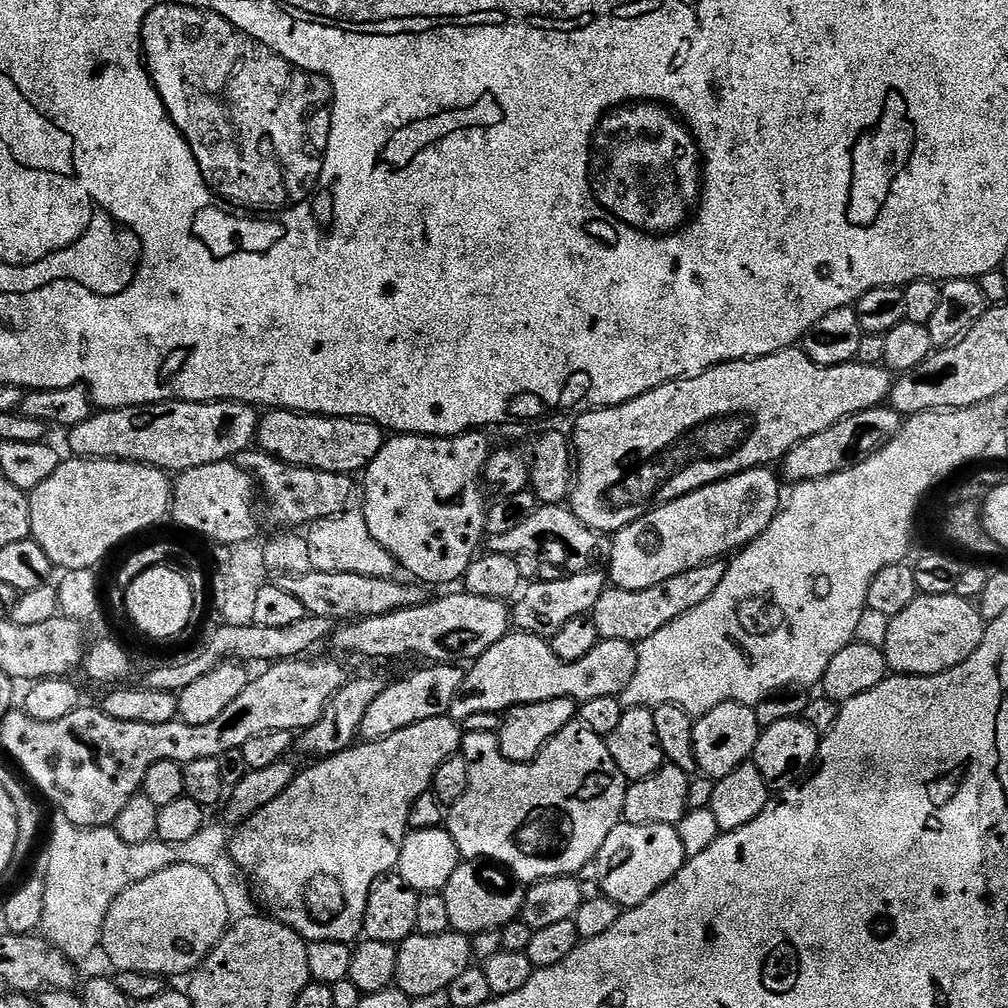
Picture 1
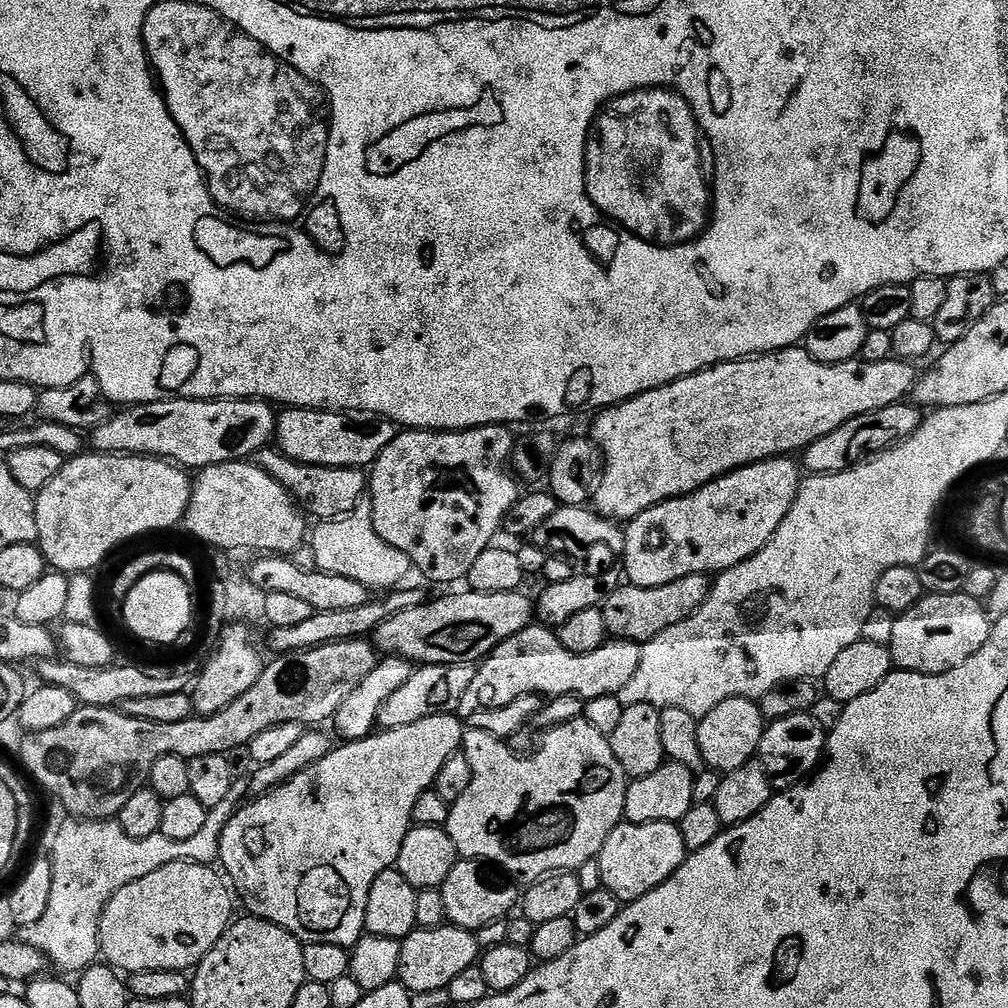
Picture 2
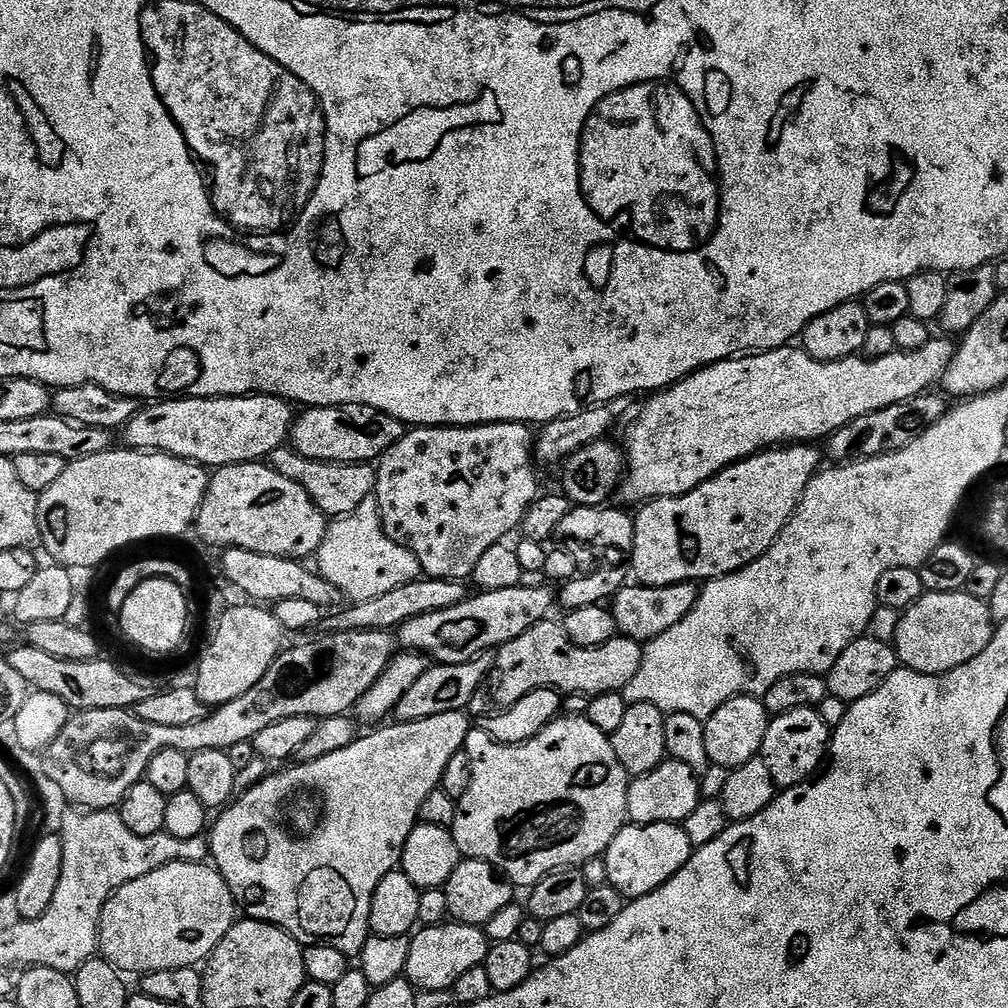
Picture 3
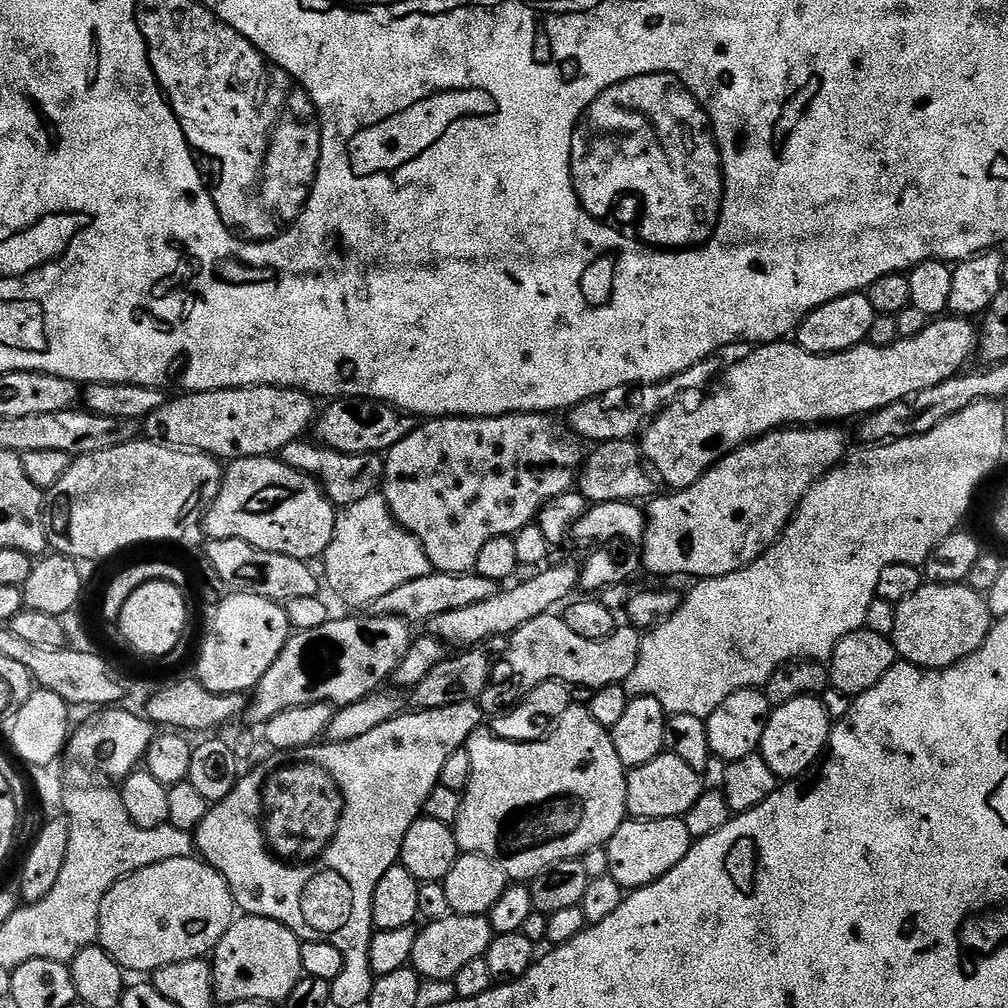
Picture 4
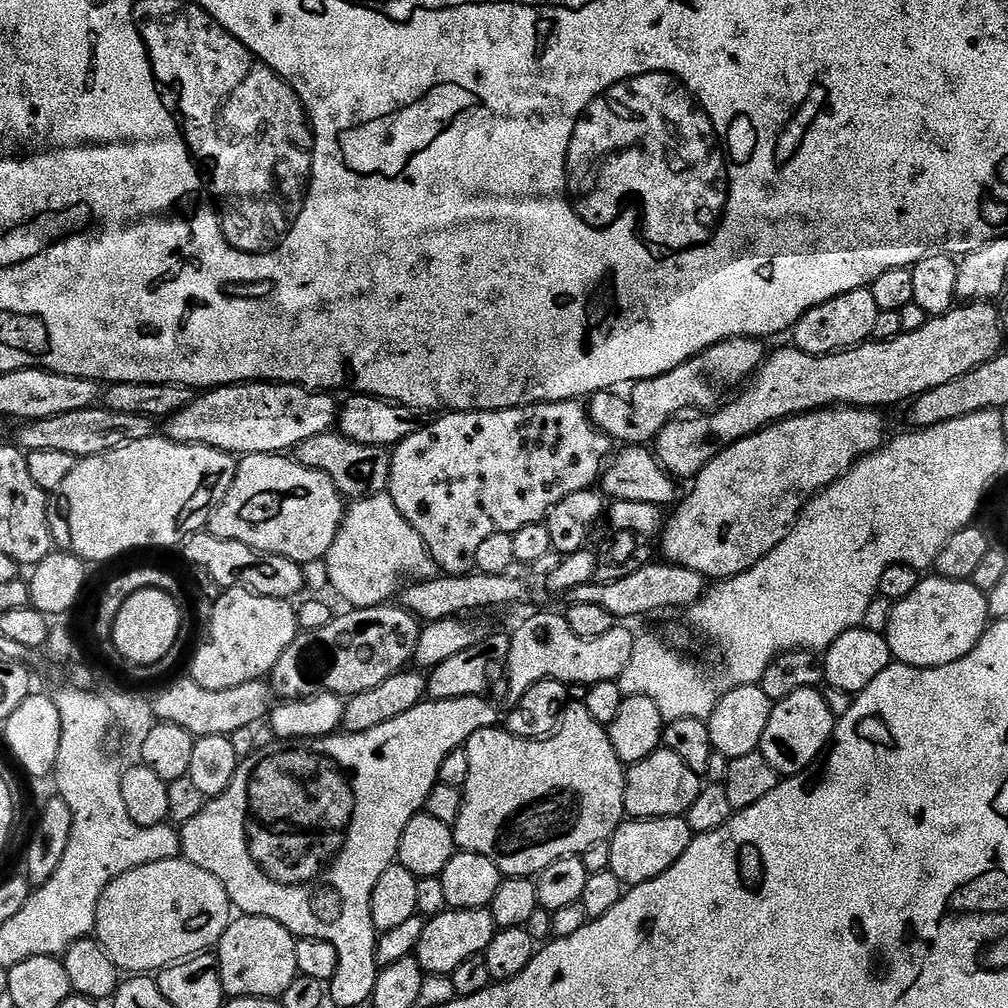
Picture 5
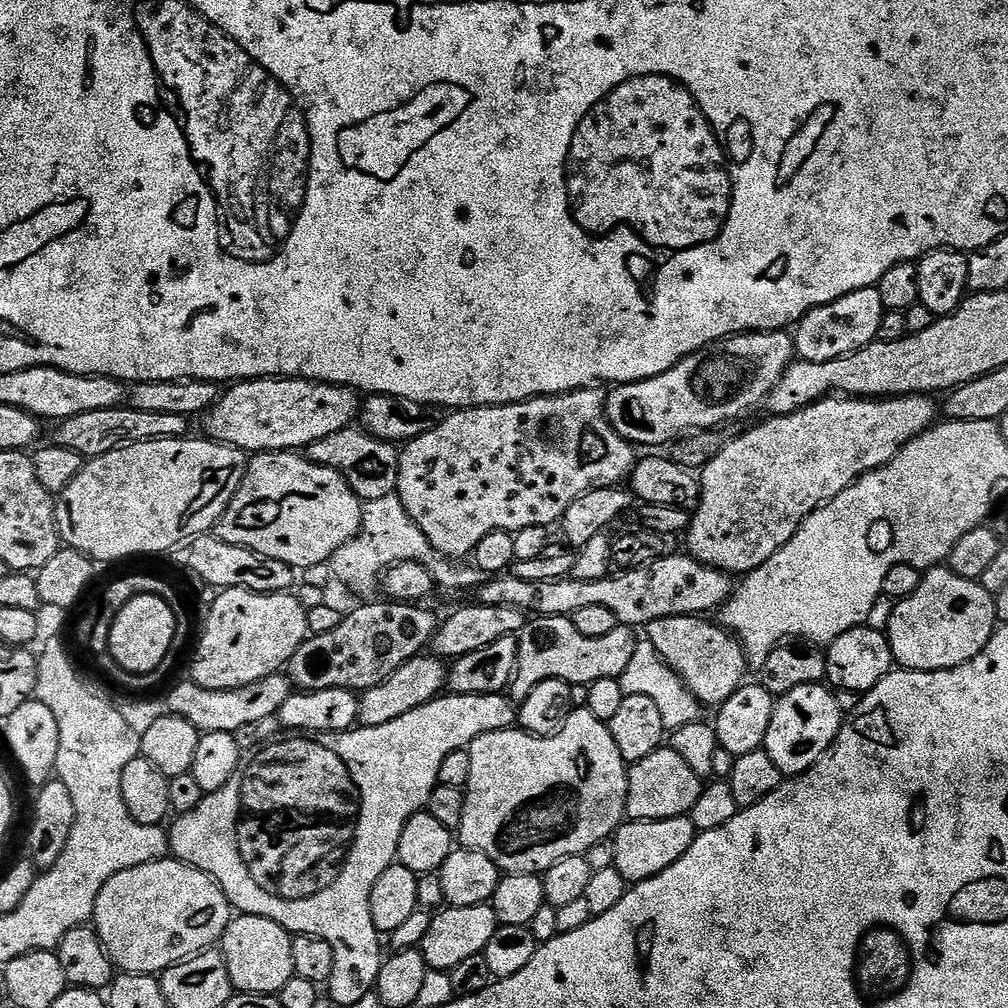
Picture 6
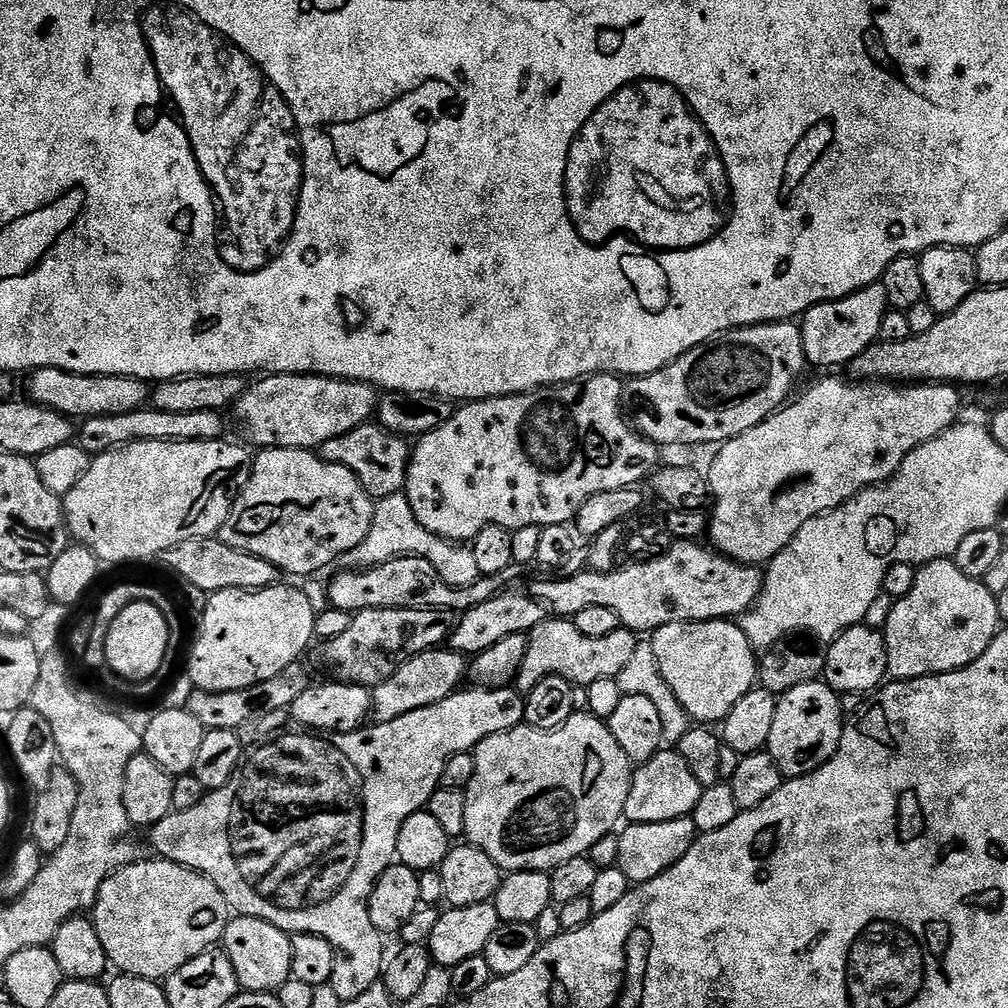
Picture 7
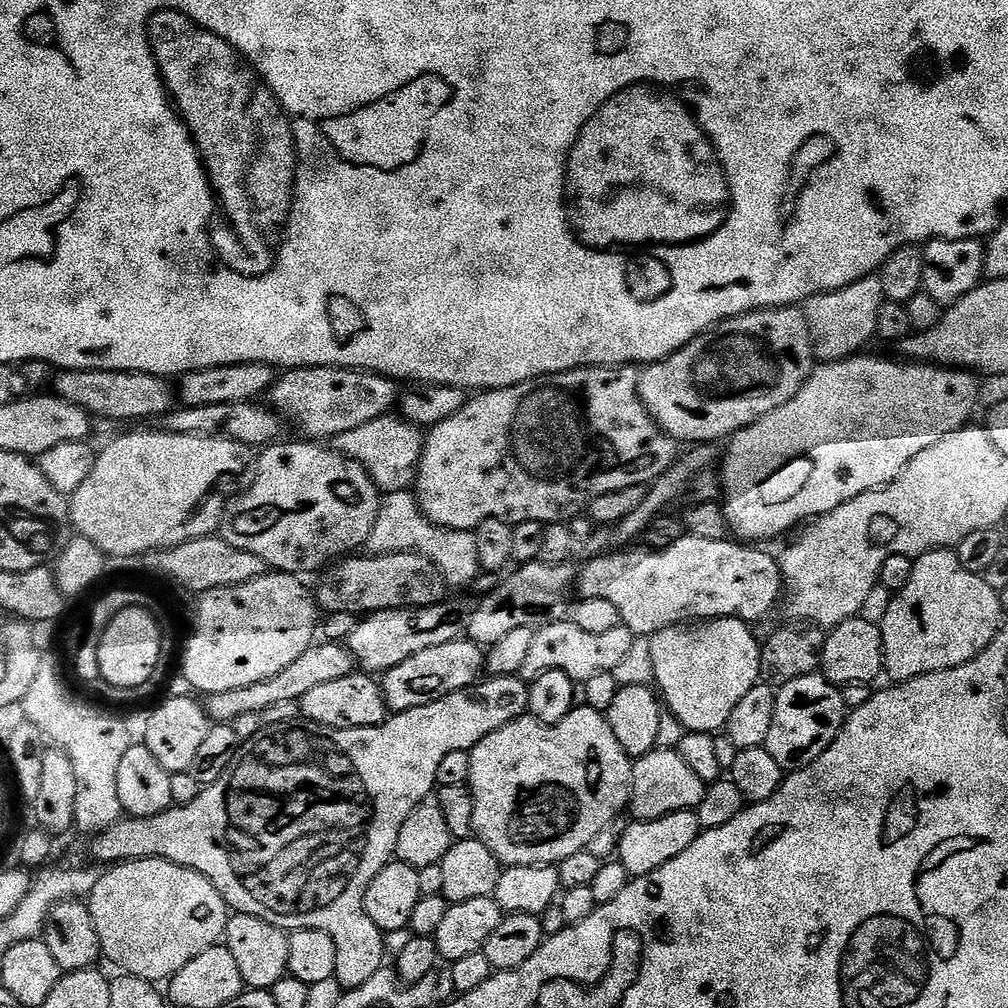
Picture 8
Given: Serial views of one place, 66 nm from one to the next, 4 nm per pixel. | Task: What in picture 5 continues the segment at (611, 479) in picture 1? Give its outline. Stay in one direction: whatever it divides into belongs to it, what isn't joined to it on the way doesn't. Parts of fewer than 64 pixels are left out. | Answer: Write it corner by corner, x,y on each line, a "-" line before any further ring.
968,302
953,308
945,316
929,318
926,326
922,326
922,330
901,332
897,340
890,342
878,340
859,344
857,348
850,348
846,352
835,352
829,356
811,356
795,346
780,348
773,356
771,353
765,359
751,383
735,398
729,399
723,406
707,414
697,415
700,416
697,420
677,418
667,424
655,438
654,455
673,478
681,478
680,476
694,478
718,453
726,450
734,442
752,436
778,420
786,420
789,416
802,416
805,412
819,412
837,406
884,410
887,404
902,403
903,405
926,394
926,390
934,390
934,386
946,386
946,382
954,382
954,378
962,378
962,374
970,374
970,370
1000,355
1005,347
1004,332
1006,328
1000,322
1000,309
995,303

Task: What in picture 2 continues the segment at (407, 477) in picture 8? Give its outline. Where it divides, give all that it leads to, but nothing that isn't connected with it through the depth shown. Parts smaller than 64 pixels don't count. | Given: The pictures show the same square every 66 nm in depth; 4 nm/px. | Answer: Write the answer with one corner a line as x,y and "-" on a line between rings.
272,446
256,453
254,463
262,470
266,470
266,474
273,476
283,488
288,489
301,509
309,517
316,516
317,521
337,520
340,516
350,514
365,499
370,488
370,480
365,469
310,466
294,462
294,458
282,454

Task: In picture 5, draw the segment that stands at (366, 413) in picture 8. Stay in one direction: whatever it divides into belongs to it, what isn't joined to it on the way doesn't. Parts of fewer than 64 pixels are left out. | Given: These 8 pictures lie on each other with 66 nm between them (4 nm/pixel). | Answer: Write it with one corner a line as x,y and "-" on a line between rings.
249,382
246,384
225,384
223,388
214,388
205,391
203,394
197,395
182,410
178,410
173,416
167,417
165,428
162,428
163,435
174,441
175,444
201,444
202,446
210,446
217,448
223,452
230,452
237,458
253,456
254,454
284,454
289,450
295,450
298,442
306,442
306,438
314,438
314,434
322,434
323,432
333,431
334,425
338,420
338,400
335,395
327,392
314,392
301,386
301,384
277,384
275,382

